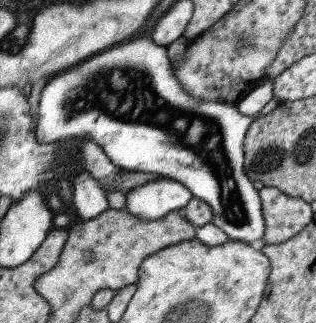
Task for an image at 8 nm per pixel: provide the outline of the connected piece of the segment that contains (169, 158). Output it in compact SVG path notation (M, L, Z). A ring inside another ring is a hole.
M138 33L134 37L125 42L113 45L111 48L107 48L102 52L79 62L79 64L49 78L49 80L42 82L41 95L39 96L39 106L37 106L38 124L36 128L37 142L53 143L56 141L79 141L79 139L92 140L101 147L101 150L107 158L109 158L118 168L125 169L125 171L133 171L141 173L157 173L163 178L168 178L187 187L191 194L201 201L205 201L211 209L213 209L213 225L216 225L225 231L229 235L230 240L237 240L247 242L250 244L261 244L263 240L263 234L265 234L265 217L263 217L263 207L261 197L259 197L259 191L253 186L244 170L244 141L246 133L249 130L251 123L254 123L259 116L265 115L277 108L279 100L273 97L263 109L256 116L243 115L237 109L235 103L219 103L215 101L201 100L201 98L195 98L191 96L183 84L179 82L173 72L173 65L168 56L168 48L156 44L151 39L149 34Z

